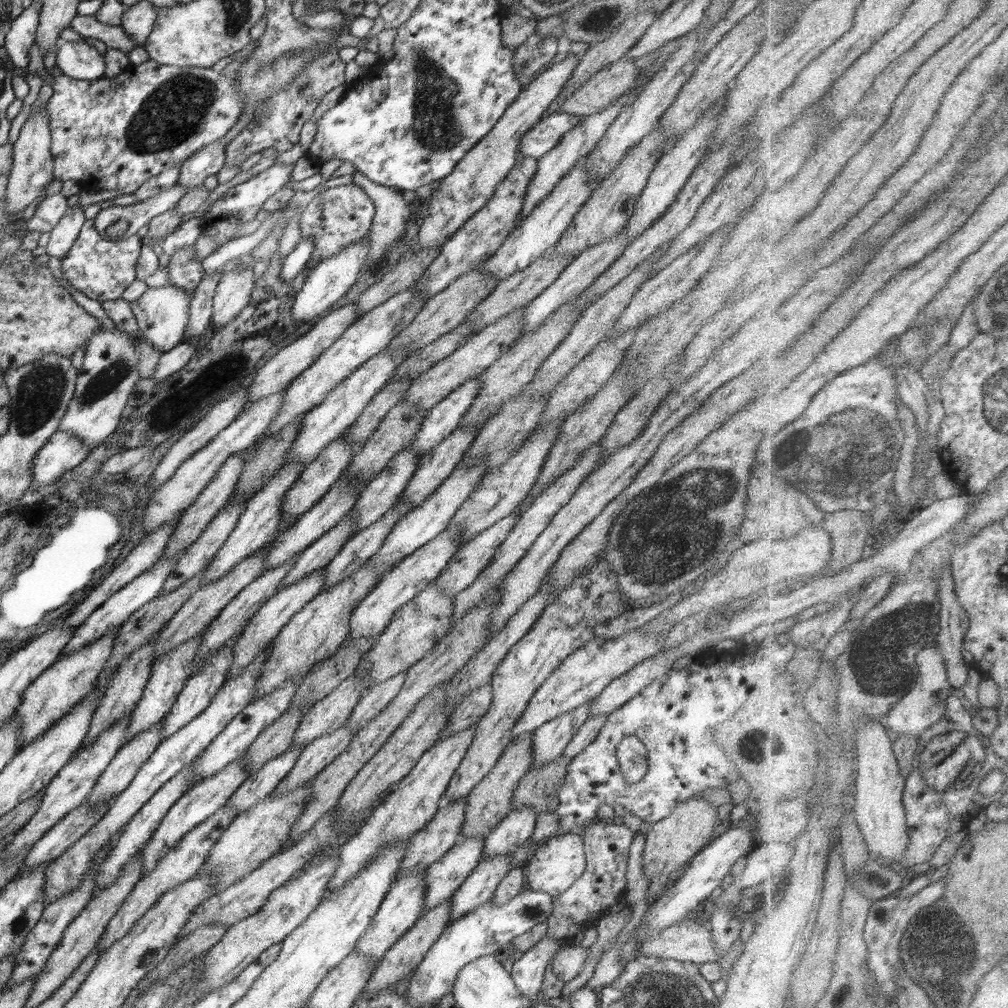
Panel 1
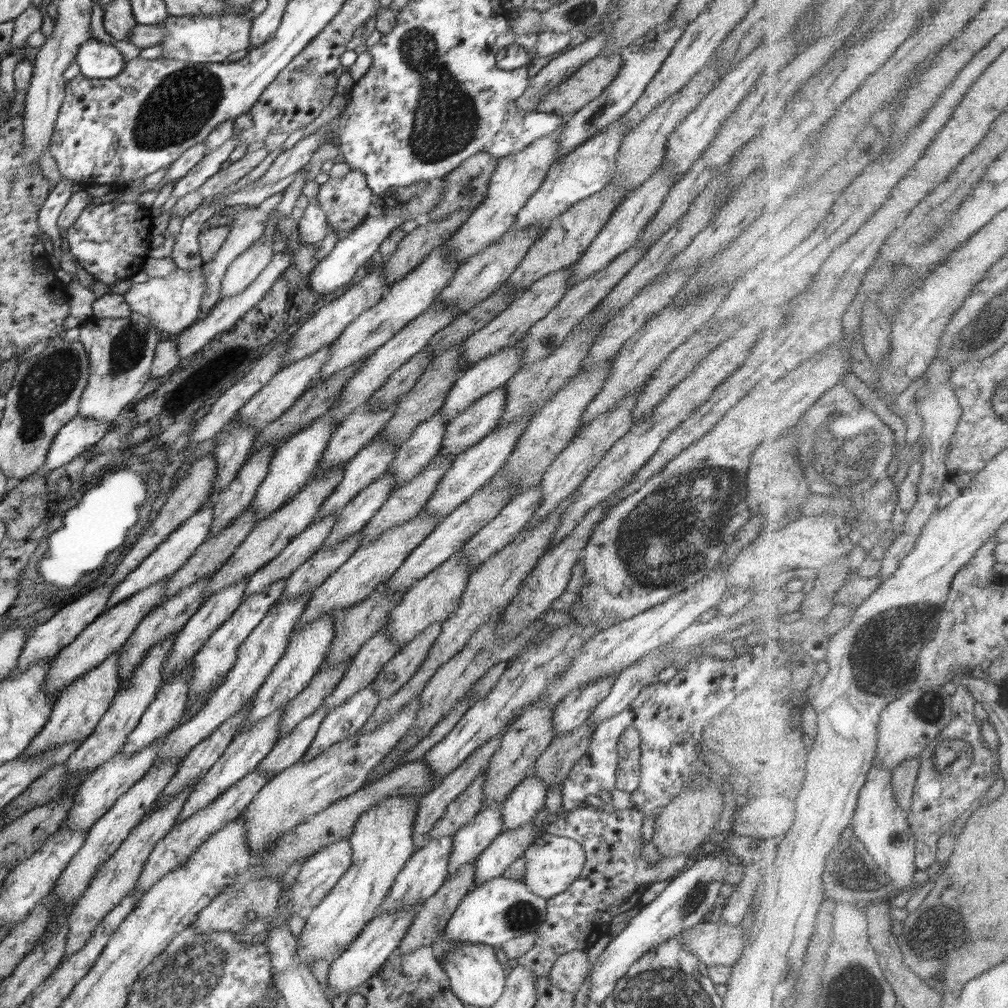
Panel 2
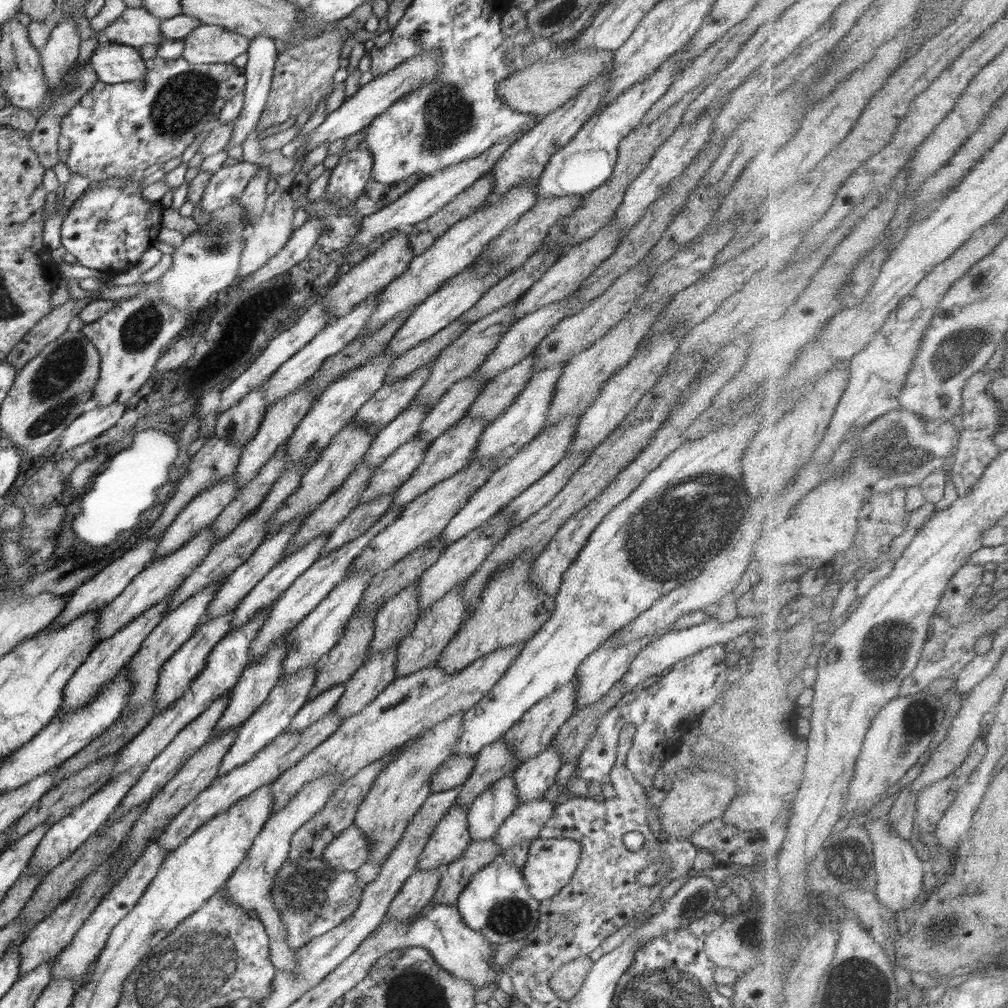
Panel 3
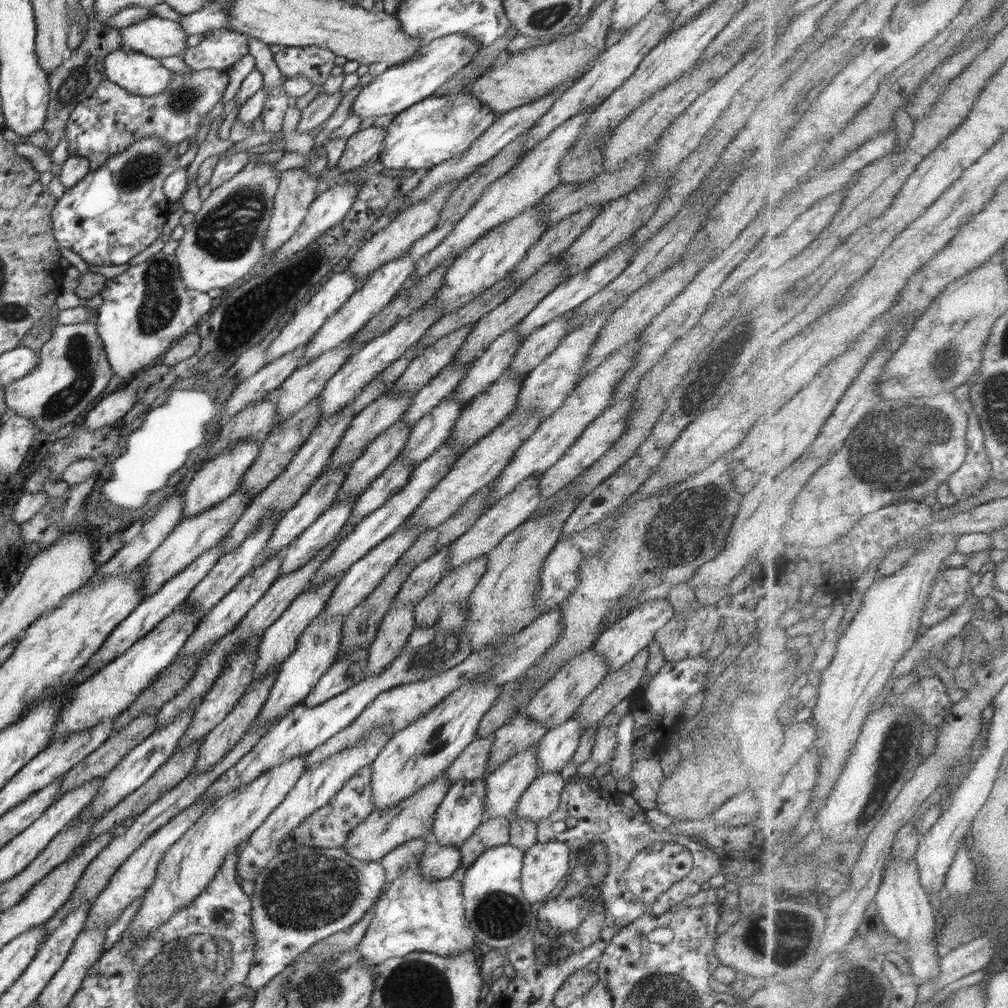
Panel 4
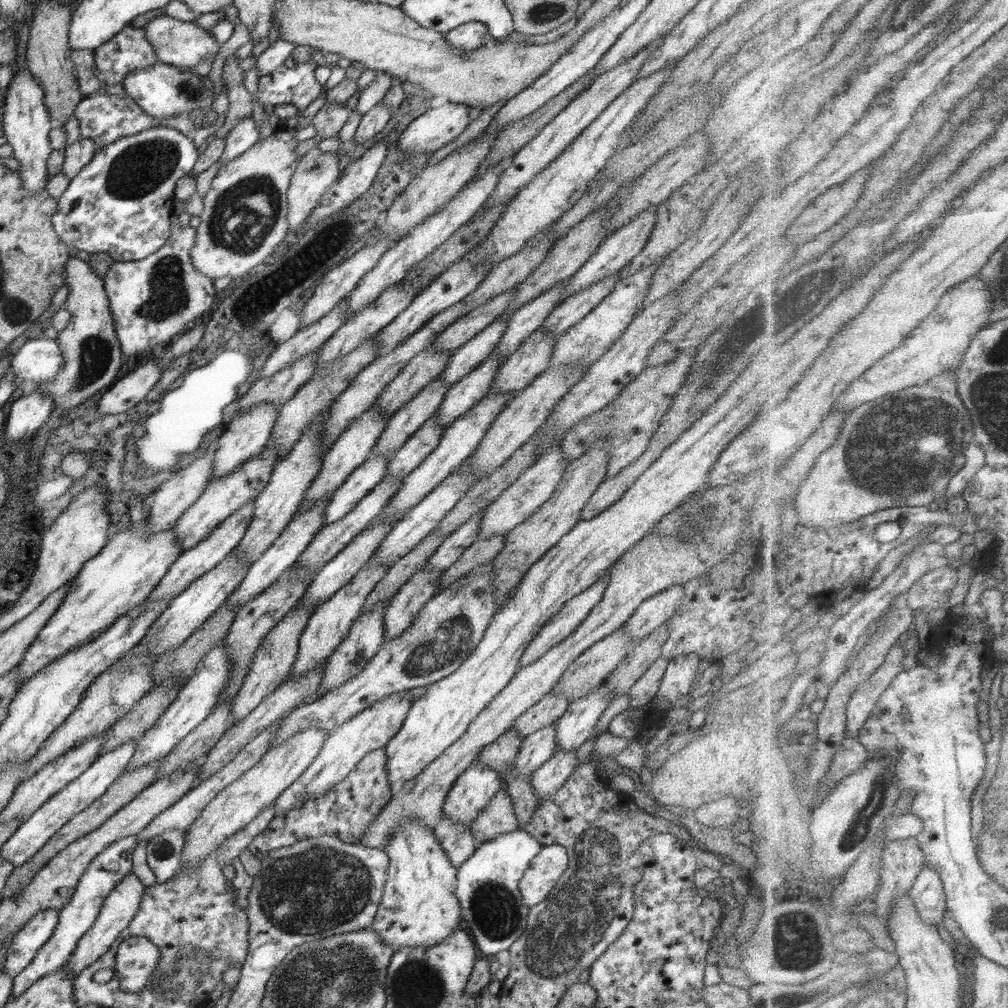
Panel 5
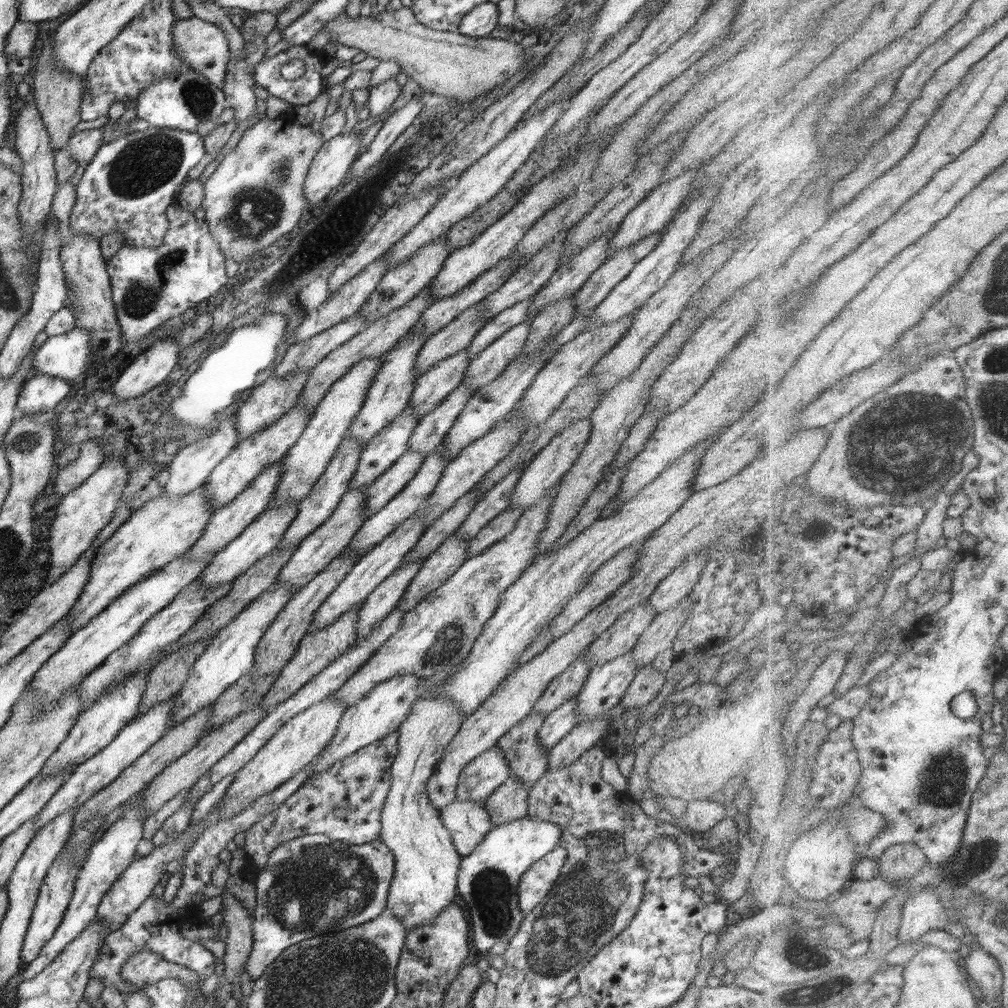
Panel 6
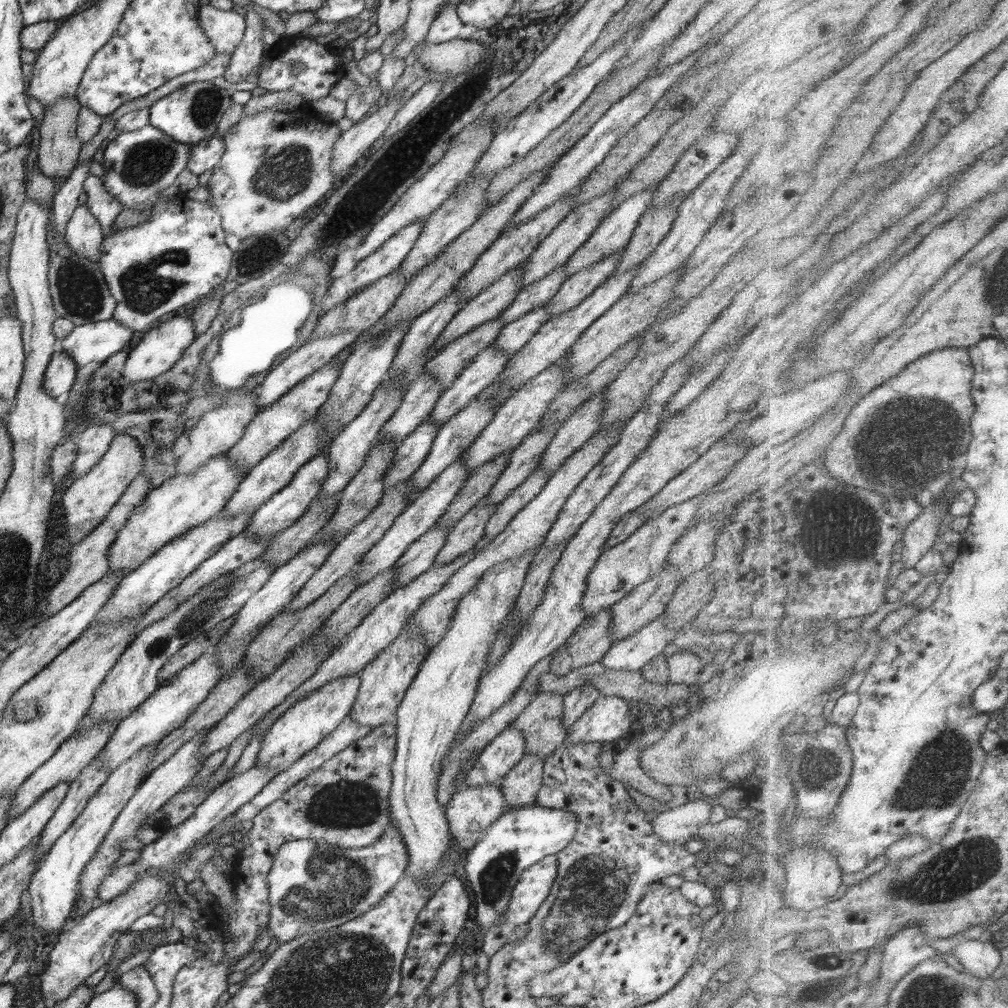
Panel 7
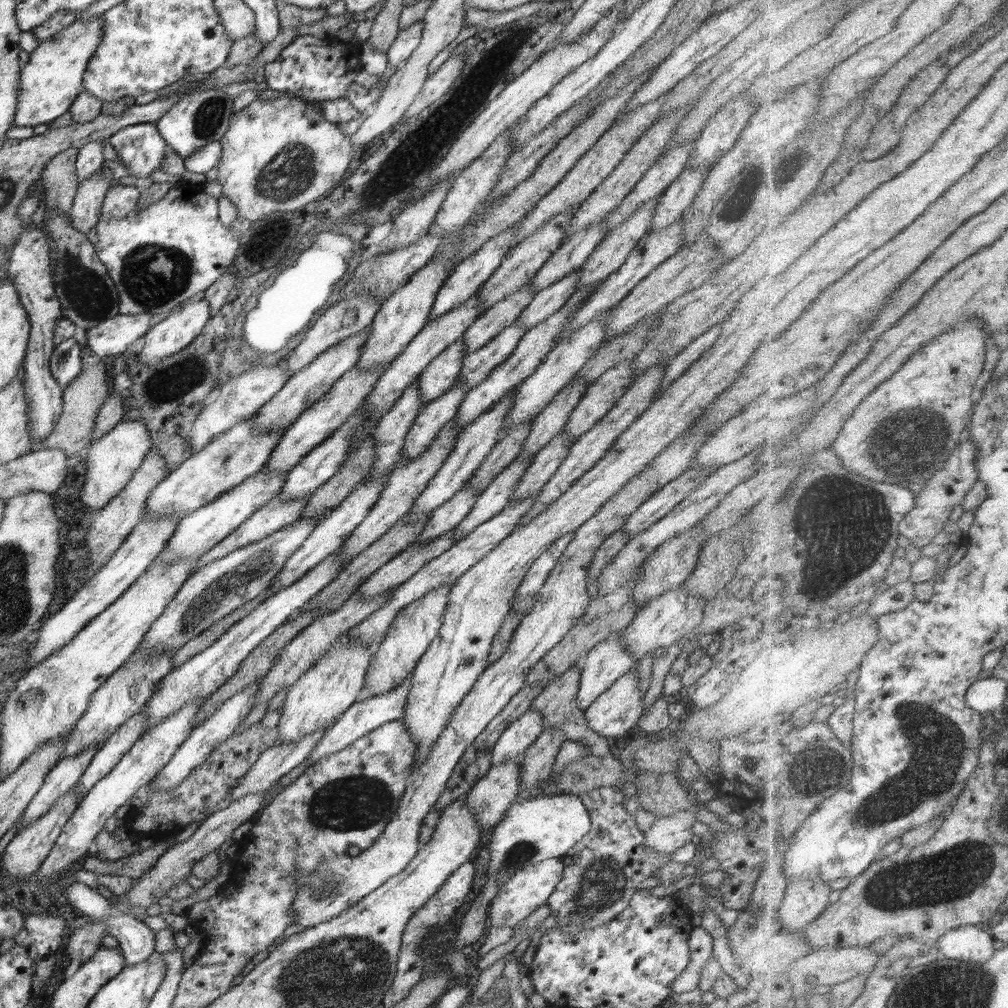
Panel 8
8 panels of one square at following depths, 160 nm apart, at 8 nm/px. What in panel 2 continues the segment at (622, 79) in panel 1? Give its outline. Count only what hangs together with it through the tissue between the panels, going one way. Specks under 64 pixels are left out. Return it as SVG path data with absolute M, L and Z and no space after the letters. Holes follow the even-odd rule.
M618 53L599 55L578 69L574 75L570 76L570 79L564 81L558 88L547 92L546 97L536 107L536 111L562 116L563 118L572 116L578 110L586 107L586 104L590 104L595 99L598 99L604 92L604 89L610 87L610 83L616 79L620 69L622 69L622 57Z

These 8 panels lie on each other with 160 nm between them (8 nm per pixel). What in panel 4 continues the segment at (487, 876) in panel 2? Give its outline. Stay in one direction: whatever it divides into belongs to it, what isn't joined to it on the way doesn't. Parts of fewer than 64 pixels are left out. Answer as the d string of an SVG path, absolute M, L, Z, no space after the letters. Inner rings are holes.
M559 770L537 776L522 794L518 807L512 815L515 814L521 820L533 820L536 823L539 820L548 819L548 816L558 809L561 792L566 786L560 773Z

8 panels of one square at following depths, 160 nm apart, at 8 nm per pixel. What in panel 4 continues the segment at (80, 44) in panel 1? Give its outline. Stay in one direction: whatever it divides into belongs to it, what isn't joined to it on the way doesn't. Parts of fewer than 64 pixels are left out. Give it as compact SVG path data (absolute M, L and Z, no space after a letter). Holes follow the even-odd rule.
M119 49L104 58L104 74L108 81L138 96L151 97L164 92L172 80L172 72L160 65L160 60L130 50Z

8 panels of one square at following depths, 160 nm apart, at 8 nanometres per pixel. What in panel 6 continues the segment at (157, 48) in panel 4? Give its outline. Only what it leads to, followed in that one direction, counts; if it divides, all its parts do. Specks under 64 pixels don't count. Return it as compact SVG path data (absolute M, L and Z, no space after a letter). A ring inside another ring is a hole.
M190 17L189 19L178 19L172 27L172 37L176 45L176 53L182 63L186 63L188 70L194 70L204 75L214 87L224 87L224 76L227 65L230 62L230 45L226 39L224 30L214 23L212 18Z

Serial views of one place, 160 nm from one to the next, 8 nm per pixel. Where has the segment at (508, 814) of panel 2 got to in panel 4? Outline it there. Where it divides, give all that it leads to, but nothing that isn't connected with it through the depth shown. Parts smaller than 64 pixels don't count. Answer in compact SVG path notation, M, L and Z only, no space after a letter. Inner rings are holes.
M573 717L564 724L548 730L537 743L537 776L545 772L558 772L573 760L581 736L579 720Z

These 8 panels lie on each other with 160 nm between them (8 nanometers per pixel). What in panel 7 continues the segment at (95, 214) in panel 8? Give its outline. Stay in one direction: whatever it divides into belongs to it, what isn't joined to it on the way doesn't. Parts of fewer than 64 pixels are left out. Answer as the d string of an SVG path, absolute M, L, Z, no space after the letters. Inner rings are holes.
M86 203L74 209L63 238L74 254L92 262L99 262L103 228L98 220L88 212Z

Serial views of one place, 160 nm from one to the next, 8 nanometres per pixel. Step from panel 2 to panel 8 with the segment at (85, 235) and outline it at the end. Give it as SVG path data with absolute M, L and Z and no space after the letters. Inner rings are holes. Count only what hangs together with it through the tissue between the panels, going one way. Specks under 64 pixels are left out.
M134 124L122 128L112 136L107 137L108 144L111 144L117 154L117 159L130 170L132 178L149 178L154 172L161 168L169 146L162 138L155 124Z

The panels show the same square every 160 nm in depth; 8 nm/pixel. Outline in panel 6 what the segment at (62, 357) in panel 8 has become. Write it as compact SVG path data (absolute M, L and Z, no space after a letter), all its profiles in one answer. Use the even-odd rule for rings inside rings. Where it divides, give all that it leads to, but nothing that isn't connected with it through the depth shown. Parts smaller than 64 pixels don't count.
M36 374L20 389L16 410L25 414L48 412L66 398L70 389L70 380Z

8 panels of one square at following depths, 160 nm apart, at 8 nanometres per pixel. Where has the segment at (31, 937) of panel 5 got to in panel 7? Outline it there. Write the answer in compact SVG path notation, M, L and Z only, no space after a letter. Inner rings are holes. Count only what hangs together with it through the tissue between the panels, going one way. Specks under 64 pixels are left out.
M157 742L143 748L132 758L125 760L116 770L110 772L100 790L90 798L80 816L55 840L46 858L40 861L39 869L31 876L27 886L32 909L34 926L42 928L51 937L55 930L69 922L72 908L79 893L79 878L83 868L95 855L98 847L108 834L112 823L134 796L136 789L143 783L145 768L155 753Z

